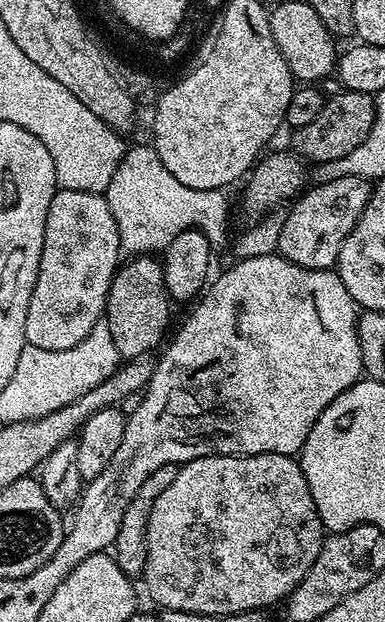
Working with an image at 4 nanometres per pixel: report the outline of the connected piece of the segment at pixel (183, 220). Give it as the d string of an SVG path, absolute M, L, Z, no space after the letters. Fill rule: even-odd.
M150 145L127 148L118 169L104 192L118 225L121 250L128 255L163 252L179 233L201 231L209 244L218 247L228 231L227 195L222 189L190 189L166 167Z

